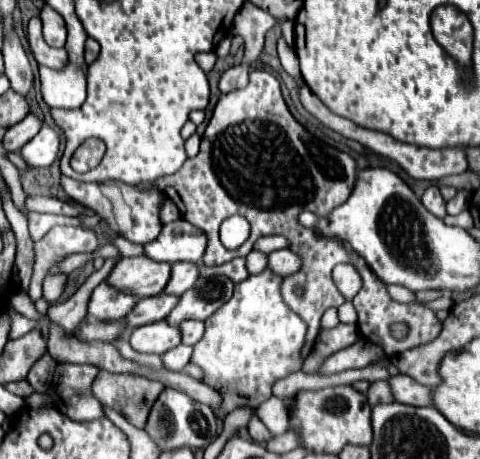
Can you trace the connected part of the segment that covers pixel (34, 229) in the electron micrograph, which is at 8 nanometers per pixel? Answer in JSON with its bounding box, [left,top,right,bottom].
[29,212,83,240]

